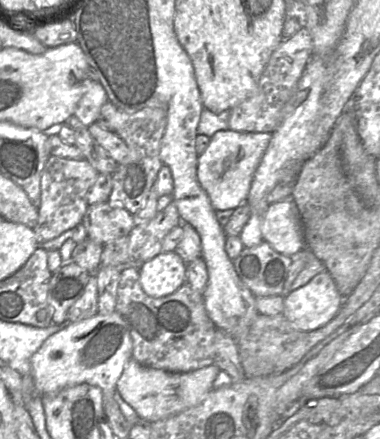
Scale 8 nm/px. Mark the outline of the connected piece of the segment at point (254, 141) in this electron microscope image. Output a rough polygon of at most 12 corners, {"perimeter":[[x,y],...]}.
{"perimeter":[[221,130],[198,156],[216,211],[246,204],[272,133]]}

